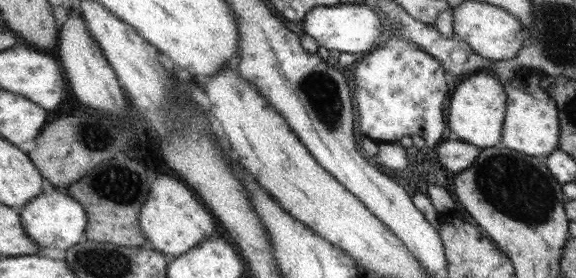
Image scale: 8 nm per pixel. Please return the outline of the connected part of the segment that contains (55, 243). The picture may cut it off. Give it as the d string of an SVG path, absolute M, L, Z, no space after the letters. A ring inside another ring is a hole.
M54 186L54 192L43 192L36 199L32 199L27 205L18 209L19 216L22 218L23 228L26 229L28 237L49 255L54 255L52 251L68 249L72 247L87 229L87 212L80 207L80 203L74 197L60 193L60 188Z

